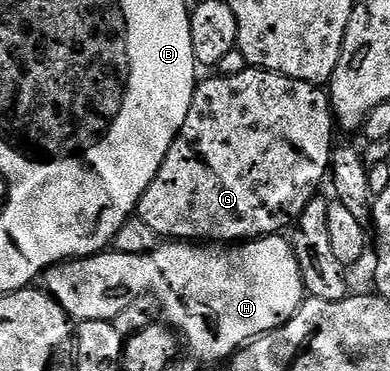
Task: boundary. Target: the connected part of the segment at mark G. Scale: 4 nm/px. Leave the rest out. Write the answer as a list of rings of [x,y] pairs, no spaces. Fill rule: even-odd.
[[[247,68],[238,74],[221,74],[217,78],[209,78],[198,81],[193,89],[191,108],[187,112],[187,120],[183,120],[181,130],[176,140],[171,144],[155,180],[143,192],[135,211],[136,217],[143,220],[155,232],[165,240],[196,240],[201,244],[240,244],[246,240],[277,236],[288,231],[297,221],[297,217],[307,208],[311,199],[318,197],[321,181],[326,181],[331,170],[331,159],[335,149],[333,142],[333,130],[335,131],[335,119],[333,107],[329,101],[328,93],[320,85],[288,78],[286,74],[276,74],[270,70],[258,70]]]

